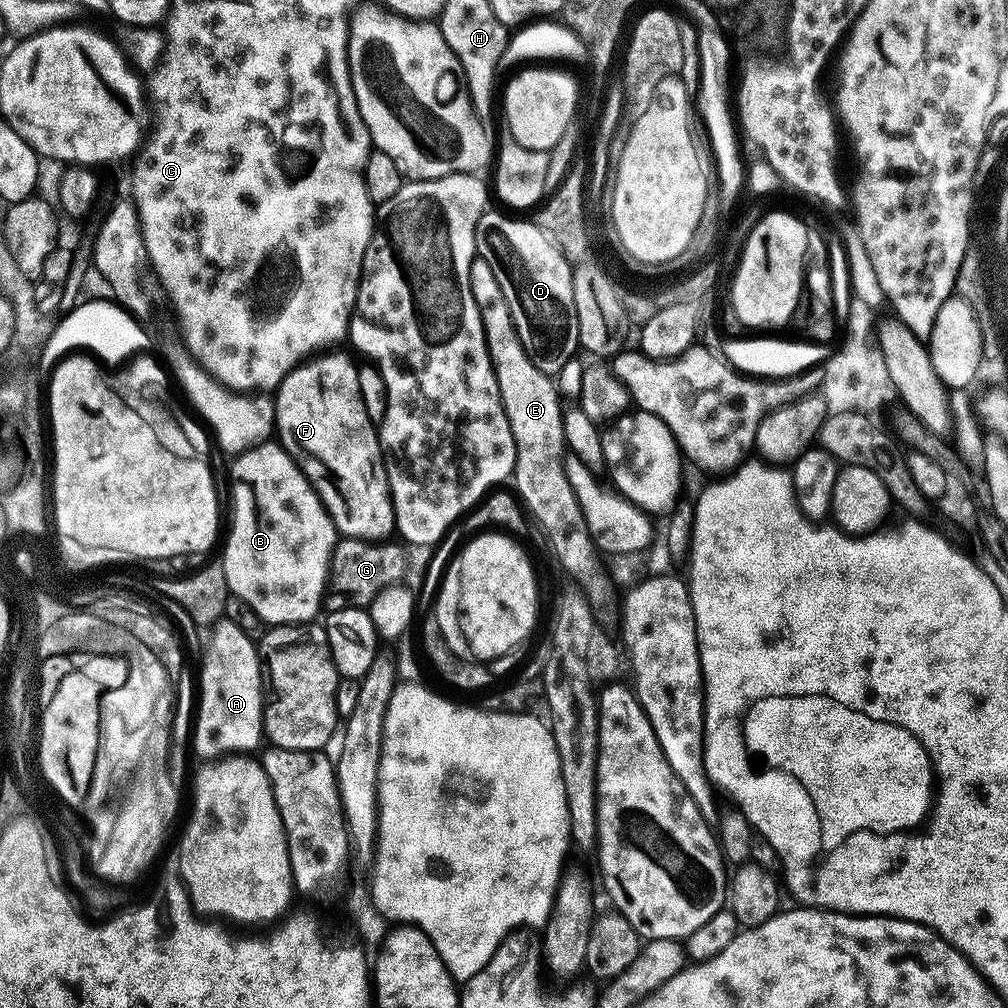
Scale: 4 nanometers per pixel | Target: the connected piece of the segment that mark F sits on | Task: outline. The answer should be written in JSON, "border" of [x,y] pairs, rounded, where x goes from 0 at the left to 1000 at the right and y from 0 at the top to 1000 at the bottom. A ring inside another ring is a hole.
{"border":[[[333,347],[318,348],[295,361],[273,386],[272,429],[316,490],[334,529],[341,534],[377,538],[393,528],[377,434],[359,403],[355,361],[343,350],[329,348]]]}

